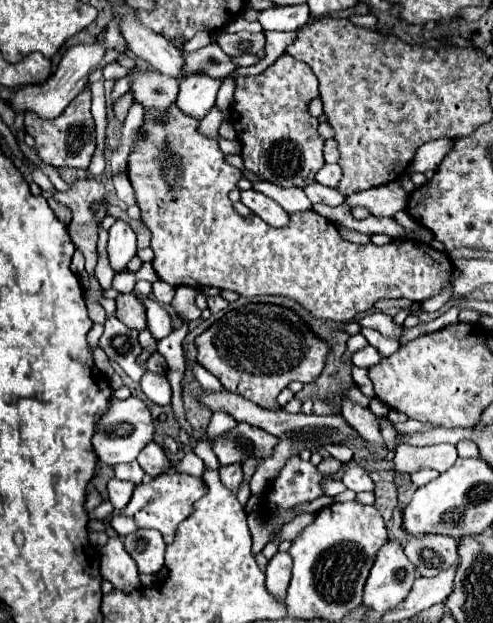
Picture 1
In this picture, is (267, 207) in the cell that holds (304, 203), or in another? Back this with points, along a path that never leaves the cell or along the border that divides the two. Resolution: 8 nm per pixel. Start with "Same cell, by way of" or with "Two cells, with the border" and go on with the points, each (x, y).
Two cells, with the border (252, 189), (257, 190), (258, 192), (261, 192), (262, 194), (269, 196), (270, 198), (273, 198), (290, 215)

